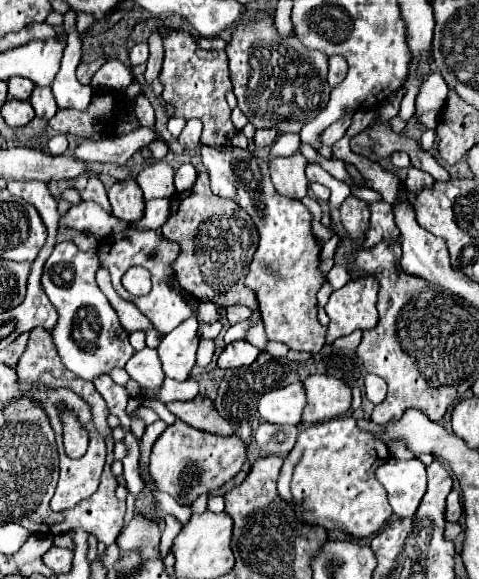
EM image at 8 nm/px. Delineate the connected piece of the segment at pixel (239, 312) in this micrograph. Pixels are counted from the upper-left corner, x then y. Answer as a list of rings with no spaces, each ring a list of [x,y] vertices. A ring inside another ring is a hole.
[[[231,306],[227,308],[227,320],[229,320],[229,326],[235,326],[237,322],[243,322],[251,316],[249,308],[247,306]]]

